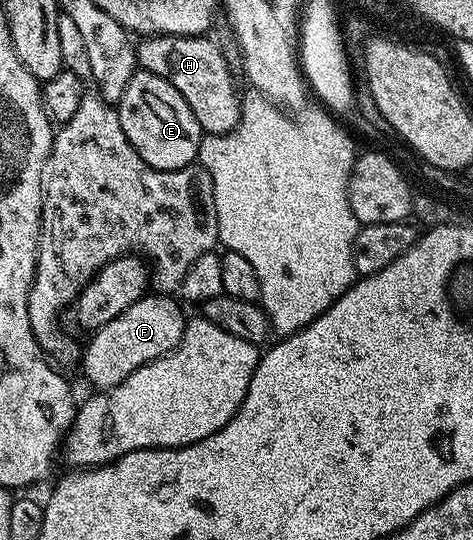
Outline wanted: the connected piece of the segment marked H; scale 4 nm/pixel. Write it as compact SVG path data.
M157 34L143 39L136 46L139 69L162 76L190 104L204 134L228 134L240 123L242 94L236 91L228 58L208 36L174 36Z

